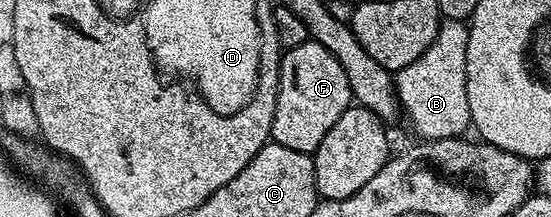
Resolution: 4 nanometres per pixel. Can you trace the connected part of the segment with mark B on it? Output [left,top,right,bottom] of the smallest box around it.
[394,18,472,140]

